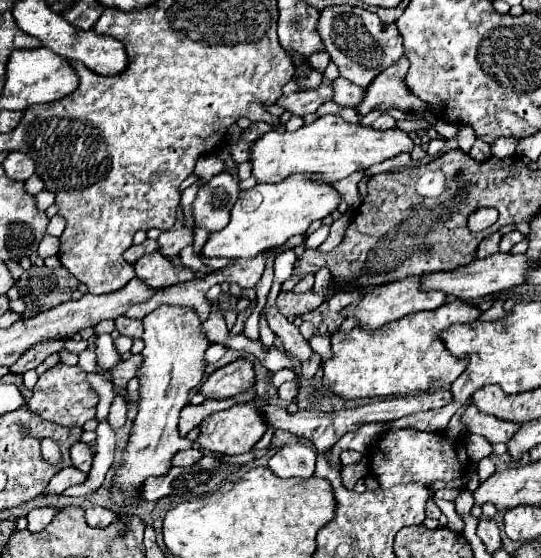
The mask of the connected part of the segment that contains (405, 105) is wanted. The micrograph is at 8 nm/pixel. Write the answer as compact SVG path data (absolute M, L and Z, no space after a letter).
M399 58L393 66L383 70L373 78L373 82L365 88L363 100L357 104L357 114L365 116L371 110L387 110L387 108L399 108L403 112L411 110L425 110L423 102L415 98L401 82L407 74L407 58Z

